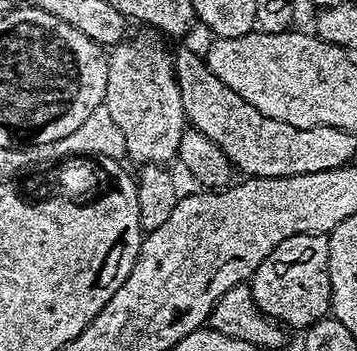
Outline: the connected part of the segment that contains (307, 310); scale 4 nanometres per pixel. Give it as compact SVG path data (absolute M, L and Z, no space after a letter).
M321 233L312 235L292 235L292 239L284 239L280 247L260 263L260 267L254 272L254 276L248 282L252 295L260 307L260 311L266 316L291 330L305 331L312 323L330 313L330 272L328 271L328 236Z

